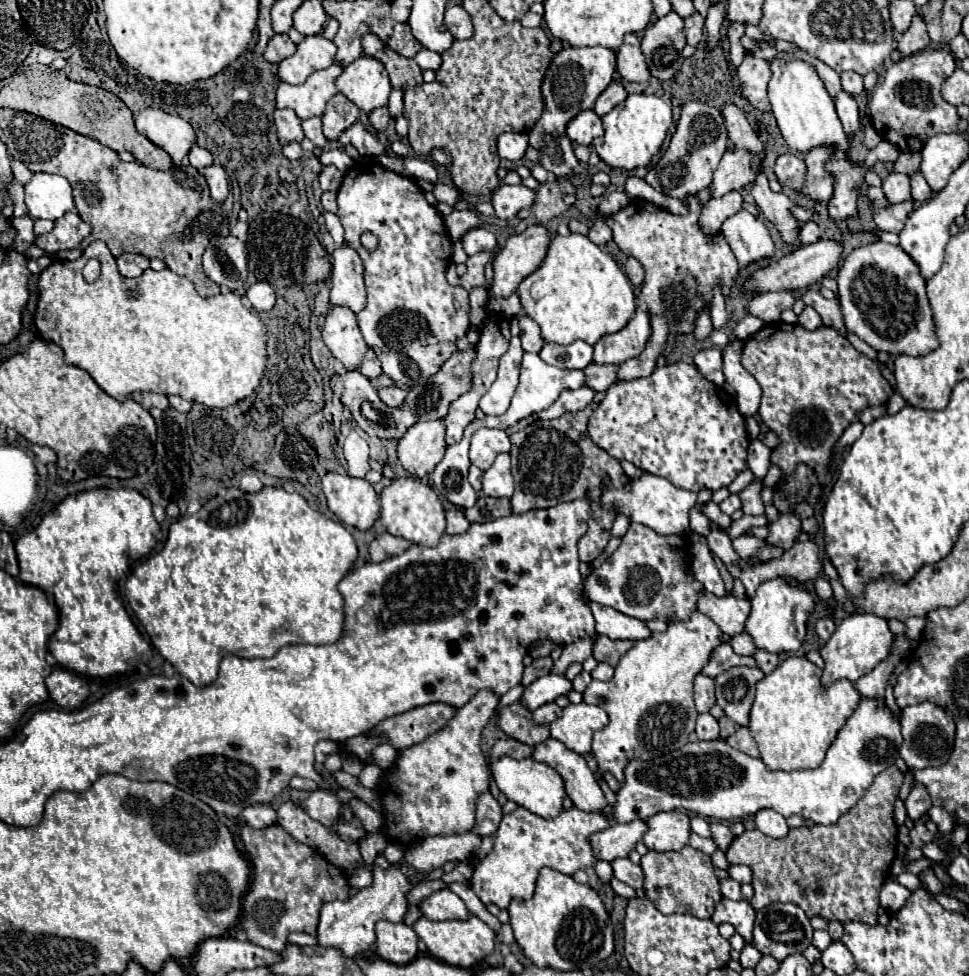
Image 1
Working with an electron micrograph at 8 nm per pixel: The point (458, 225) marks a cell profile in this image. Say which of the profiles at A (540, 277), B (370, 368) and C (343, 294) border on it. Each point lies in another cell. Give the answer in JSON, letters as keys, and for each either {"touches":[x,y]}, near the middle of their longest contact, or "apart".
{"A":"apart","B":"apart","C":"apart"}

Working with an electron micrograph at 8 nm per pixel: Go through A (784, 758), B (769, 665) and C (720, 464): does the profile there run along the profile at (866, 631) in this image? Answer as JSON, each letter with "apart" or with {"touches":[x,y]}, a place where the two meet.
{"A":{"touches":[833,682]},"B":"apart","C":"apart"}

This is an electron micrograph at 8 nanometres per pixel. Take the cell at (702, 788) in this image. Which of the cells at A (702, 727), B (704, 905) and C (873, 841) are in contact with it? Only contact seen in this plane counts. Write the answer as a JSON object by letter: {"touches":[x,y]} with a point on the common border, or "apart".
{"A":{"touches":[708,739]},"B":"apart","C":{"touches":[858,801]}}

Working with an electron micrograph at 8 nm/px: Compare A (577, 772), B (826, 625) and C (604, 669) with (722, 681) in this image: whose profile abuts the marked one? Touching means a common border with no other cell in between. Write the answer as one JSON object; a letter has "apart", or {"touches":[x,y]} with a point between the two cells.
{"A":"apart","B":"apart","C":"apart"}

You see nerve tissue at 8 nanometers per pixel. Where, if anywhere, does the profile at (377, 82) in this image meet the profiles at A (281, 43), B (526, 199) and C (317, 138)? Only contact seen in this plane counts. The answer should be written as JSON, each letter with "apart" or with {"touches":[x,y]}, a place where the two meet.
{"A":"apart","B":"apart","C":"apart"}

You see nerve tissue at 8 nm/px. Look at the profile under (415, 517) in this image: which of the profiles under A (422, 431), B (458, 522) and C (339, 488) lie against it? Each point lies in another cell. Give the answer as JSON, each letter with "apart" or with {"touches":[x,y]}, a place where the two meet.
{"A":{"touches":[416,477]},"B":{"touches":[445,522]},"C":{"touches":[379,506]}}

